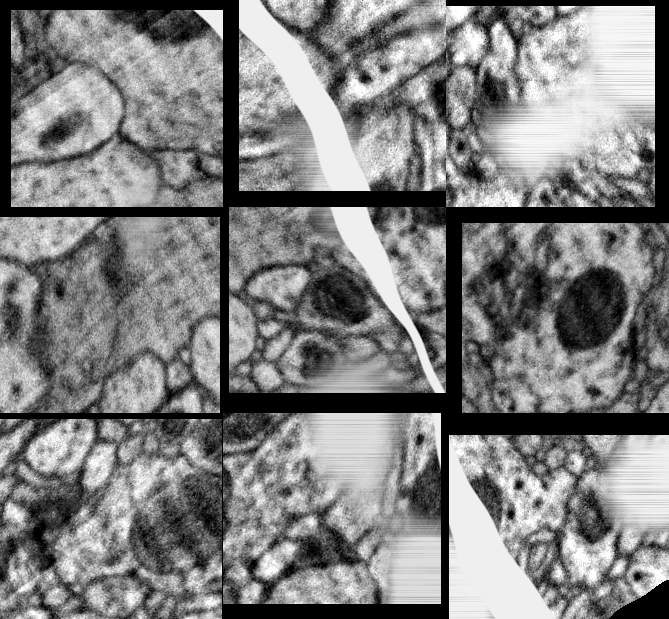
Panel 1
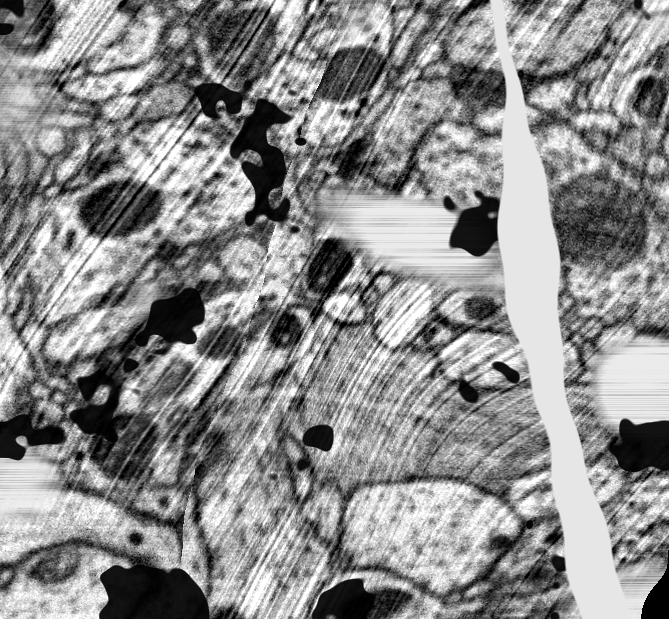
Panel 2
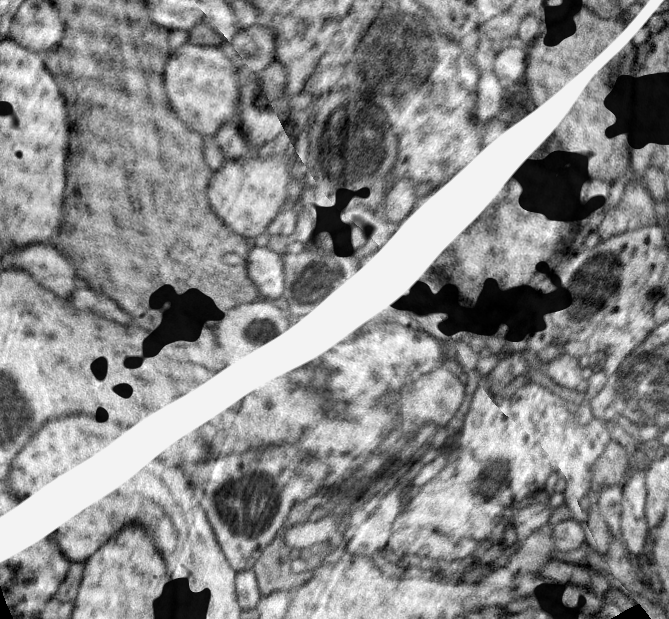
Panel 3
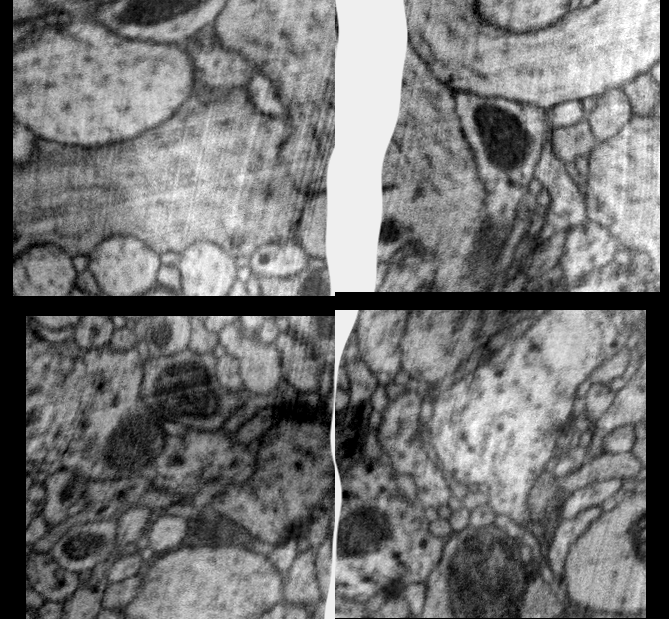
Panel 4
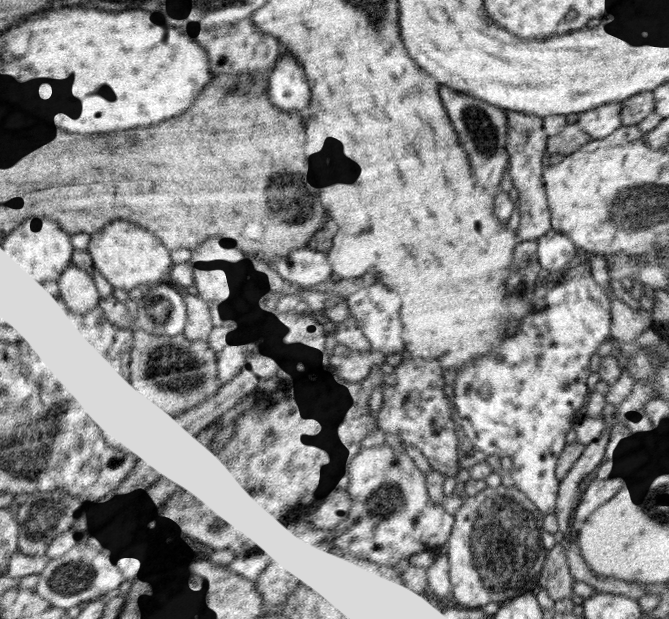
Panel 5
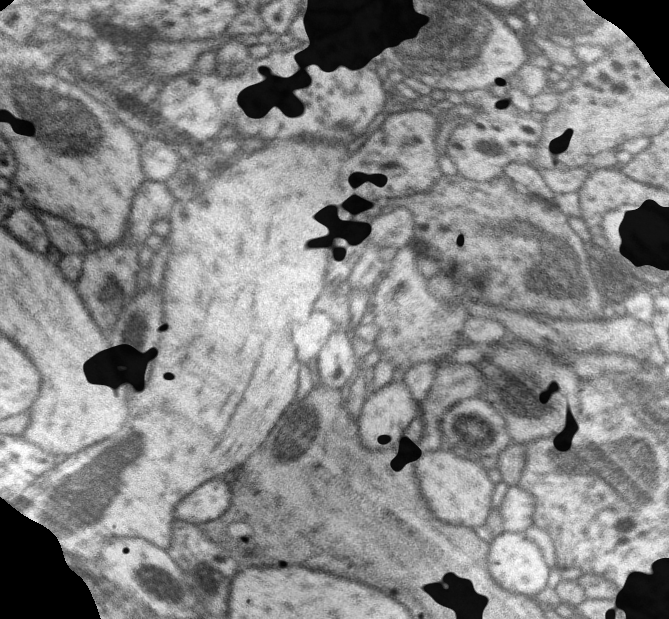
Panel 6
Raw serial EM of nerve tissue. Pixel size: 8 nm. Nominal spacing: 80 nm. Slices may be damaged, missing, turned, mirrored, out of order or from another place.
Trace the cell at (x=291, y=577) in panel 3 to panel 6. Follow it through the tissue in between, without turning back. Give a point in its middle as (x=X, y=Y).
(x=61, y=234)

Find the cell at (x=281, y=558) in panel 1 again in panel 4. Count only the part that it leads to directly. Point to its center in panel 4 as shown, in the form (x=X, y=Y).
(x=169, y=530)

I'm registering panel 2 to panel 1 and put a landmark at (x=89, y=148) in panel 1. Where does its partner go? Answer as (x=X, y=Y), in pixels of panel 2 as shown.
(x=370, y=572)

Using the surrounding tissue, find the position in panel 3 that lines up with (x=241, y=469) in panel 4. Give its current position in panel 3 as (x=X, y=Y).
(x=450, y=153)

